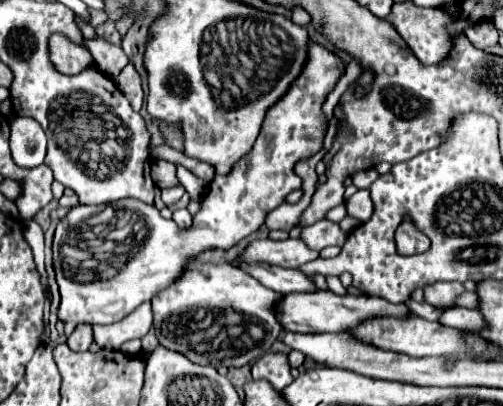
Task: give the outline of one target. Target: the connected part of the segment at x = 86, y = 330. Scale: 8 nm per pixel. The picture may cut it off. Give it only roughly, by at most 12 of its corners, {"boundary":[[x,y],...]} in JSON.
{"boundary":[[80,325],[66,341],[72,351],[86,351],[92,327]]}

